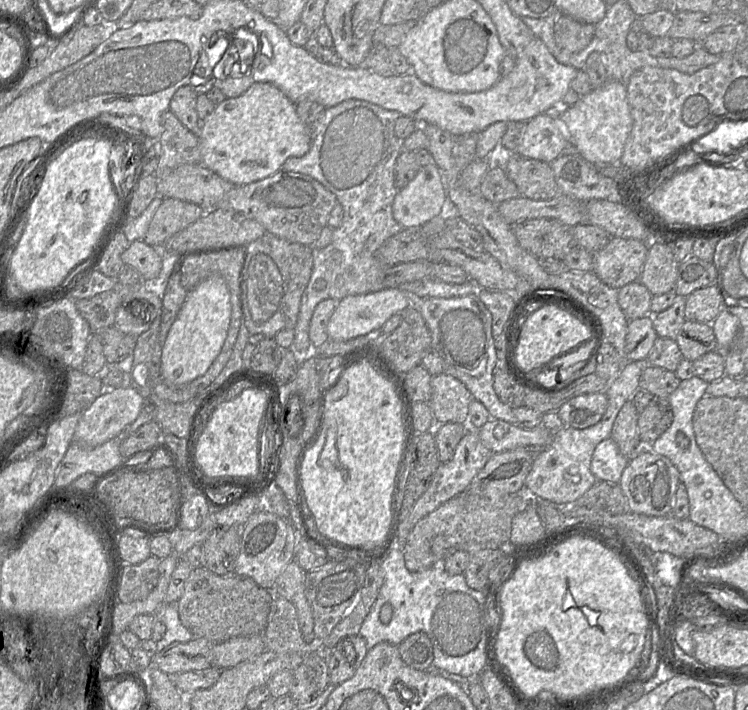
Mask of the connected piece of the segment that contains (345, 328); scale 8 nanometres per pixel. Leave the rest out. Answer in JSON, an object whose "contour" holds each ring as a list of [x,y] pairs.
{"contour":[[[397,287],[384,288],[367,294],[350,295],[341,299],[330,317],[327,333],[332,341],[342,342],[379,332],[384,323],[394,314],[403,313],[410,307],[410,298]]]}

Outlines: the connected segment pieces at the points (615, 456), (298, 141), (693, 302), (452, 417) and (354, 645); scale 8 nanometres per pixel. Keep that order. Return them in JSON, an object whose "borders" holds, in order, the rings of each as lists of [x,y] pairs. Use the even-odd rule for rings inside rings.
{"borders":[[[[609,437],[596,446],[592,455],[591,471],[597,481],[618,484],[629,461]]],[[[255,82],[241,96],[226,98],[214,112],[201,121],[197,131],[200,140],[201,163],[235,186],[247,185],[280,169],[290,157],[302,157],[311,146],[311,128],[301,121],[293,103],[278,87],[268,82]]],[[[716,283],[694,290],[686,296],[686,320],[712,323],[724,308],[724,298]]],[[[448,373],[432,376],[429,405],[435,426],[444,423],[467,424],[473,398],[466,386]]],[[[351,635],[351,636],[347,636],[345,638],[342,638],[341,640],[338,641],[338,643],[335,645],[335,647],[333,647],[330,650],[323,650],[323,645],[322,645],[322,650],[320,652],[323,653],[324,655],[326,655],[326,663],[327,663],[327,667],[328,667],[329,683],[332,685],[339,685],[339,684],[347,681],[348,679],[352,678],[352,676],[355,674],[356,670],[360,666],[361,662],[363,661],[364,657],[366,656],[367,651],[368,651],[368,648],[366,646],[366,642],[365,642],[364,638],[359,636],[359,635]]]]}

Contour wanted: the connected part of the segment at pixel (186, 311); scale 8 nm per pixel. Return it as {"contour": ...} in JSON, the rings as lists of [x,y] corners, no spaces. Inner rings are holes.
{"contour":[[[211,275],[194,289],[188,290],[186,299],[172,324],[161,356],[162,377],[169,386],[182,387],[204,375],[221,352],[230,326],[232,305],[230,291],[221,275]]]}

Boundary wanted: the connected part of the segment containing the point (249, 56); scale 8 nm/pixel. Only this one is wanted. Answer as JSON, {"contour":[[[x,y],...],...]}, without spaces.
{"contour":[[[241,28],[229,37],[229,47],[214,70],[214,80],[250,76],[259,39],[251,31]]]}

